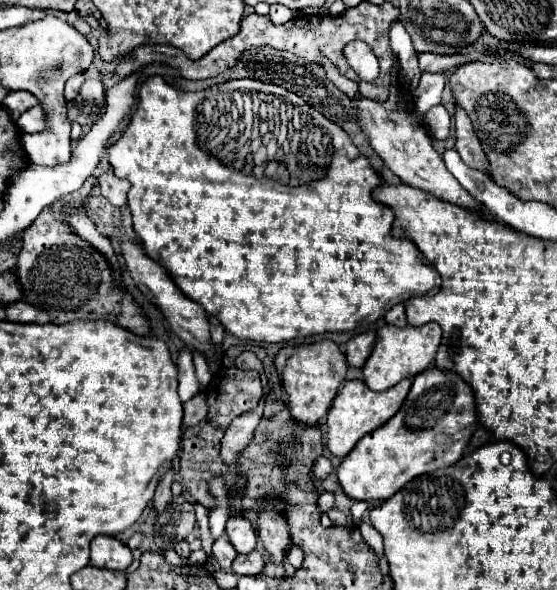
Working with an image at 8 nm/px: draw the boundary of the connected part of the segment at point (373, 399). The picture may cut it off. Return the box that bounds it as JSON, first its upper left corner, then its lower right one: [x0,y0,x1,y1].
[326,379,412,457]

